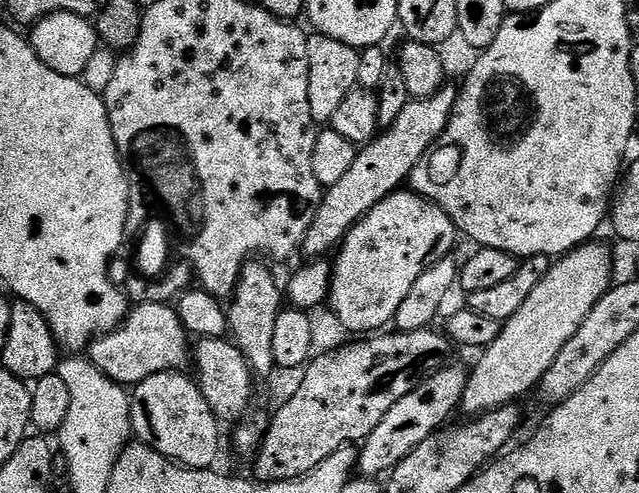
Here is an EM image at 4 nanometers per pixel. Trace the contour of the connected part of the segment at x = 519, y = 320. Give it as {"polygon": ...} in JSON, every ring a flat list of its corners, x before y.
{"polygon":[[598,243,580,244,565,256,555,259,550,265,548,274,544,274,544,278,536,282,532,294,524,298,520,310,516,310,516,314,512,314,512,318,508,318,502,324,502,332,496,338,496,342,481,349,479,356,482,357,474,369,472,367,469,369,466,389,462,395,460,408,463,413,467,412,467,417,477,418,483,412,503,408,506,404,514,404,517,396,522,396,533,388,535,391,541,385,544,374,552,366,552,362,556,362,556,354,560,354,564,342,568,342,568,338,572,338,572,334,580,330,580,322,588,318,592,306,596,306,596,302,600,302,600,298,604,298,604,294,612,287,612,281,615,279,614,256,610,253,608,245]]}

